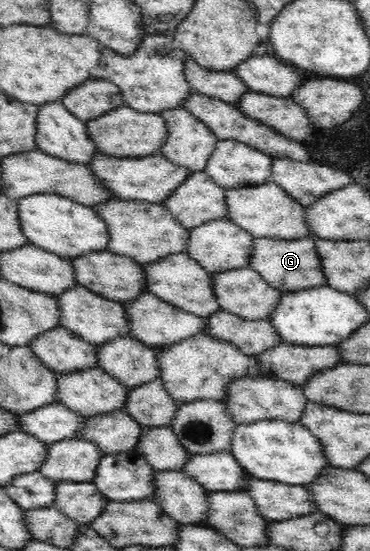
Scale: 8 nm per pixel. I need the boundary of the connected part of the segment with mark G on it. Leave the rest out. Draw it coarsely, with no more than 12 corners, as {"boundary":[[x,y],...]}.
{"boundary":[[256,238],[248,267],[282,293],[326,285],[314,239]]}

